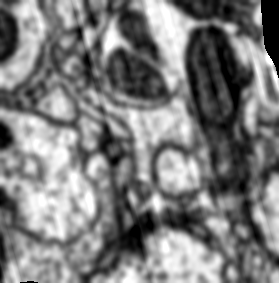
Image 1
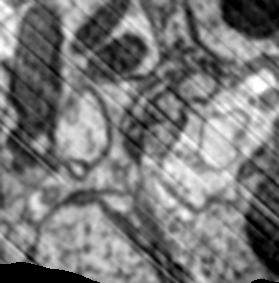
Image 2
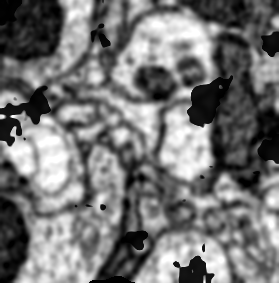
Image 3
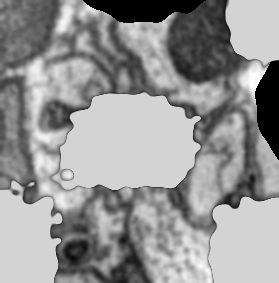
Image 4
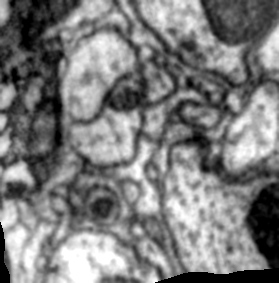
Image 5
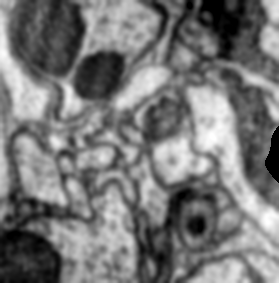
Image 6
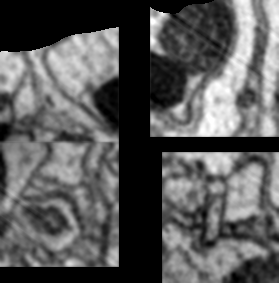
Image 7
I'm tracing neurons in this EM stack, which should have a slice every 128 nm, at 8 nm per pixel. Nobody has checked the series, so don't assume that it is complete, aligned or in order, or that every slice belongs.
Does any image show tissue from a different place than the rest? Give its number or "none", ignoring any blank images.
none

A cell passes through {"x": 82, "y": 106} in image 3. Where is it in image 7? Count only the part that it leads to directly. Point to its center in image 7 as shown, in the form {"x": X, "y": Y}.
{"x": 189, "y": 196}

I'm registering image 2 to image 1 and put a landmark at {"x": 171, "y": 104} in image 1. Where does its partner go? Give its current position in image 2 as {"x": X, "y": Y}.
{"x": 83, "y": 77}

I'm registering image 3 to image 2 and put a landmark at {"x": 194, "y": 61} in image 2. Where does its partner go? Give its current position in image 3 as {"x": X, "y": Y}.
{"x": 75, "y": 81}

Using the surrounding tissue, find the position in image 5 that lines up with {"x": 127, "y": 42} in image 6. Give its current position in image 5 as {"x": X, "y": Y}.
{"x": 155, "y": 10}

